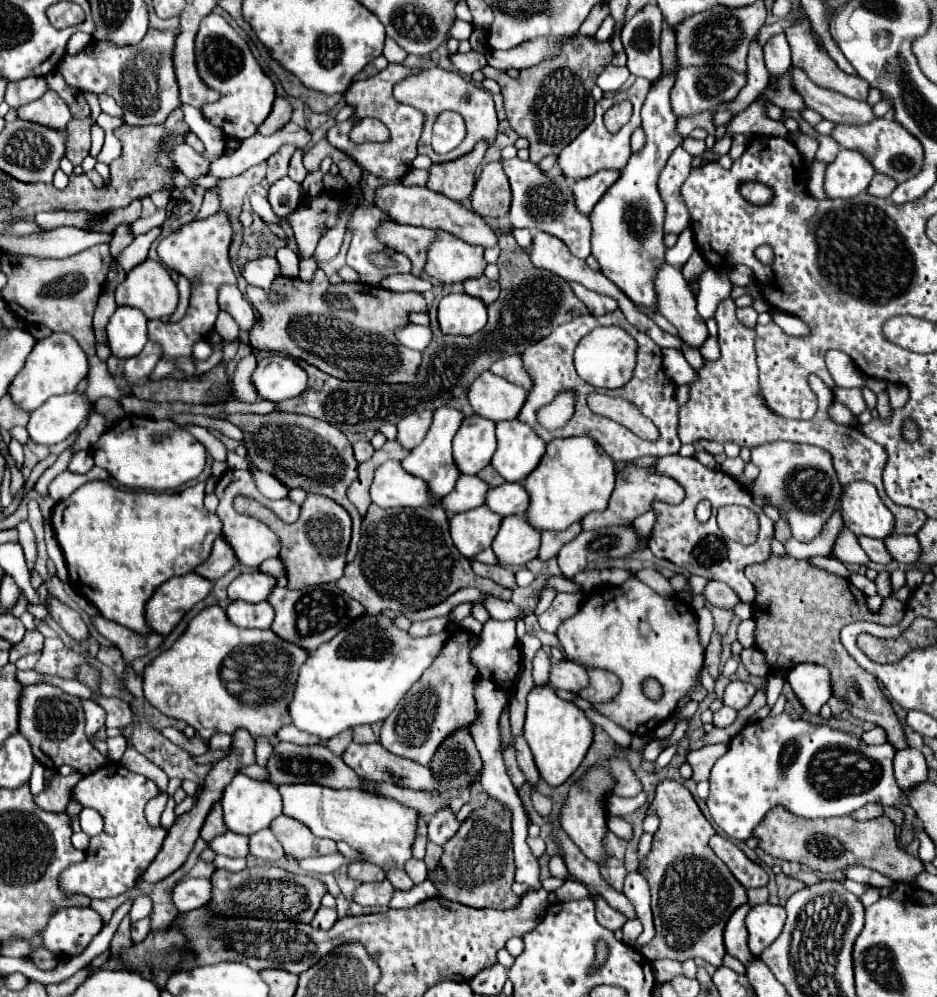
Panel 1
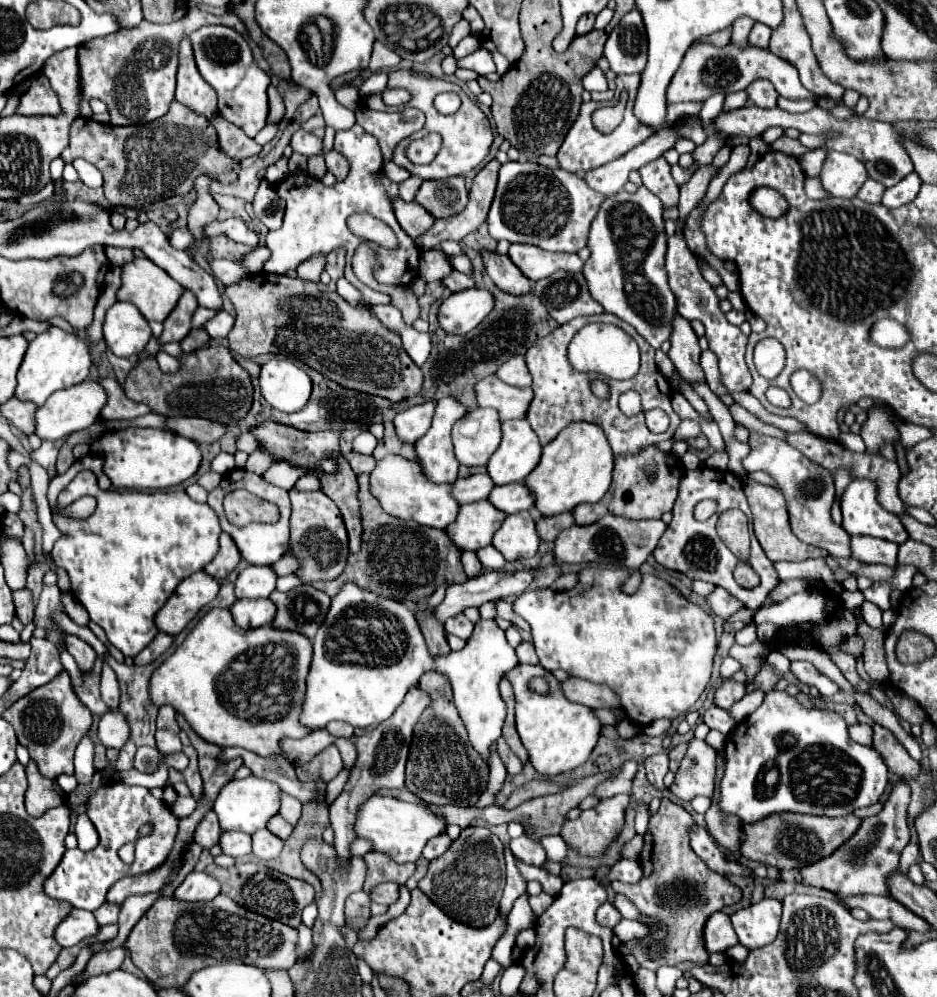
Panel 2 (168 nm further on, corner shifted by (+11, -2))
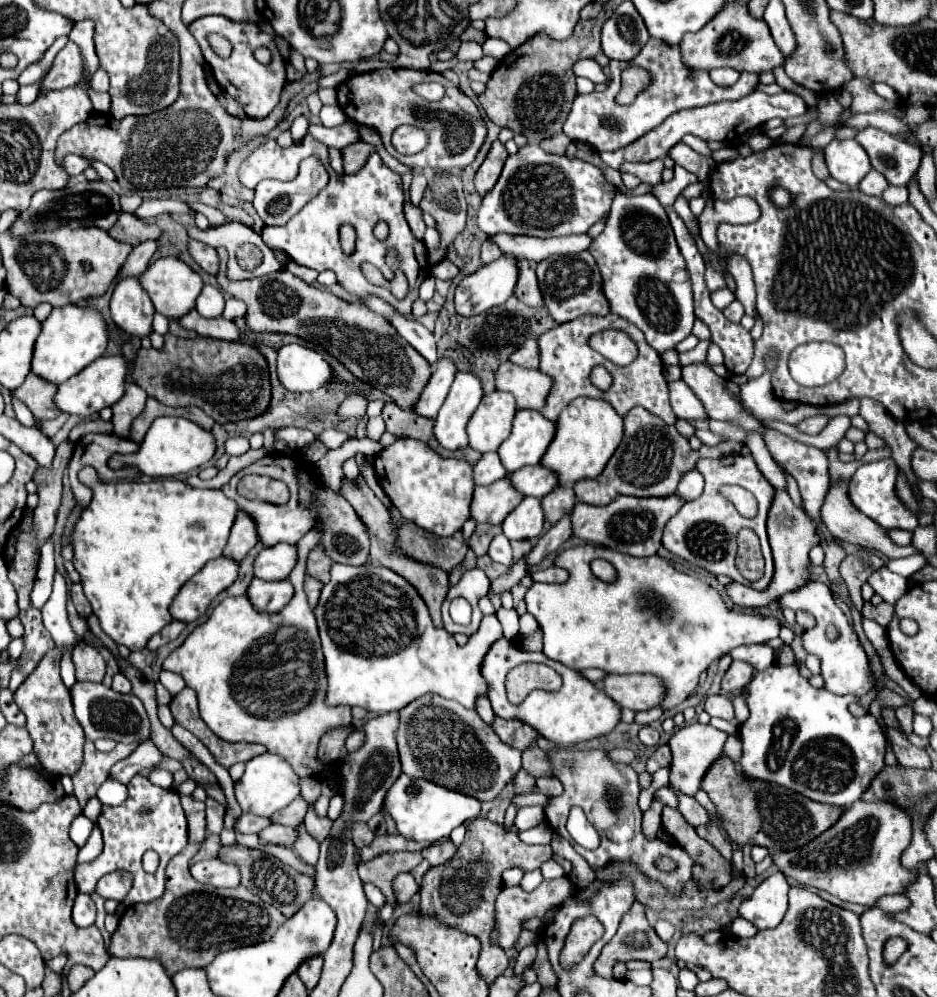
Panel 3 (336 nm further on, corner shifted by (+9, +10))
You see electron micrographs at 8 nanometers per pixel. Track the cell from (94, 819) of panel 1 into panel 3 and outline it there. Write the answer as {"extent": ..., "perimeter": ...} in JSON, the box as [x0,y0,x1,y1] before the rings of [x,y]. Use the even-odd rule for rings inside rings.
{"extent":[77,825,103,863],"perimeter":[[[95,825],[93,833],[91,833],[91,837],[89,837],[89,841],[87,841],[87,845],[79,851],[77,861],[79,861],[79,863],[93,861],[93,859],[101,853],[101,849],[103,849],[103,839],[101,839],[101,831],[99,831],[99,827]]]}

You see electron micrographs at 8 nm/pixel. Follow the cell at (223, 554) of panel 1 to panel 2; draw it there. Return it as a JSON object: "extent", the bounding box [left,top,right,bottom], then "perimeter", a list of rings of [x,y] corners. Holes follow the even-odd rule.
{"extent":[203,533,241,581],"perimeter":[[[221,533],[219,551],[217,551],[215,559],[209,565],[205,565],[203,571],[209,573],[213,579],[221,581],[223,577],[227,577],[237,567],[239,561],[241,561],[241,555],[239,555],[239,549],[235,547],[233,539],[227,533]]]}

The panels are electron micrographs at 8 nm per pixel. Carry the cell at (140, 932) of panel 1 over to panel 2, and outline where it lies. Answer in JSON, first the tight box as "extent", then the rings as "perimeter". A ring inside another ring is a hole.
{"extent":[81,947,127,979],"perimeter":[[[117,947],[113,951],[107,951],[107,953],[97,953],[91,957],[85,973],[81,975],[81,979],[87,979],[91,975],[99,975],[99,973],[105,973],[105,971],[113,971],[113,969],[119,969],[123,959],[125,959],[125,953],[127,949],[125,947]]]}

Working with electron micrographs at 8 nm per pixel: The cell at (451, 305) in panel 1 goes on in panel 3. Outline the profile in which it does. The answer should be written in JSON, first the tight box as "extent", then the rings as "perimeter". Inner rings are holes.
{"extent":[455,255,519,317],"perimeter":[[[501,255],[499,259],[479,267],[473,275],[465,277],[455,291],[457,313],[469,317],[479,315],[495,305],[503,305],[513,295],[519,277],[519,261]]]}

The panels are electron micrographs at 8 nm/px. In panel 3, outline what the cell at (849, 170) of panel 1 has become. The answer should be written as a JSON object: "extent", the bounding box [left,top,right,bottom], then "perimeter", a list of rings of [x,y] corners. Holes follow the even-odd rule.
{"extent":[825,139,871,187],"perimeter":[[[833,139],[825,149],[825,163],[833,179],[857,187],[871,169],[865,149],[853,139]]]}

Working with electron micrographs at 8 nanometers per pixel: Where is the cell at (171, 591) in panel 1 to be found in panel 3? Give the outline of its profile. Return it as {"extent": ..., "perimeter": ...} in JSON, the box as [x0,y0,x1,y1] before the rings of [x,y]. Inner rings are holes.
{"extent":[169,557,239,621],"perimeter":[[[227,557],[209,561],[197,575],[193,575],[181,591],[175,595],[169,613],[177,621],[195,621],[205,615],[211,601],[225,589],[229,589],[239,575],[239,563]]]}

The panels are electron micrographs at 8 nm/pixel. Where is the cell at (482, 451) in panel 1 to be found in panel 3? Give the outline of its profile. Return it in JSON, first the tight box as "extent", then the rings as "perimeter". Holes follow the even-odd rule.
{"extent":[467,391,517,453],"perimeter":[[[493,391],[485,395],[467,425],[469,445],[479,453],[497,451],[511,433],[515,411],[517,405],[511,393]]]}

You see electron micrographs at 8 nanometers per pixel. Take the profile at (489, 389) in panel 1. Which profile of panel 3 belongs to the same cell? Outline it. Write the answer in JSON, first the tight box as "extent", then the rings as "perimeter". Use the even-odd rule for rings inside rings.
{"extent":[497,361,551,411],"perimeter":[[[511,361],[503,363],[497,373],[497,389],[509,391],[515,395],[517,407],[521,409],[535,409],[539,411],[543,407],[543,401],[547,399],[547,393],[551,391],[551,377],[547,377],[541,369],[527,369],[519,367]]]}

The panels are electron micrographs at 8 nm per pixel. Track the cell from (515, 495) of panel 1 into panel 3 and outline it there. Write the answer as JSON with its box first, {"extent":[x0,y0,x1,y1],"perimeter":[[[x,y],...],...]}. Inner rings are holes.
{"extent":[511,465,559,499],"perimeter":[[[543,465],[523,467],[515,473],[511,473],[511,481],[513,481],[515,489],[521,491],[523,495],[533,495],[539,499],[545,497],[547,493],[551,493],[551,489],[555,489],[559,485],[557,473]]]}

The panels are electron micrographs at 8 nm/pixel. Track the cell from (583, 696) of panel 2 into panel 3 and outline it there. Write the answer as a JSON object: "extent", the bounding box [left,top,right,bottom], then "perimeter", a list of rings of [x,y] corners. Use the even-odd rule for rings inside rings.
{"extent":[597,673,665,711],"perimeter":[[[651,673],[643,675],[607,675],[603,683],[597,683],[603,691],[621,707],[633,711],[647,711],[661,705],[665,697],[665,685]]]}

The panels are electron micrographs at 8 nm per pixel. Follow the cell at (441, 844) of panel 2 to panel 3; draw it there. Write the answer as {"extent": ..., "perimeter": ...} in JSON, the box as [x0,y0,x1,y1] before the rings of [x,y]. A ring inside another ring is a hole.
{"extent":[421,841,457,867],"perimeter":[[[449,841],[443,845],[431,845],[431,847],[423,849],[421,855],[431,863],[431,867],[435,867],[435,865],[445,865],[455,855],[455,851],[457,851],[457,847]]]}

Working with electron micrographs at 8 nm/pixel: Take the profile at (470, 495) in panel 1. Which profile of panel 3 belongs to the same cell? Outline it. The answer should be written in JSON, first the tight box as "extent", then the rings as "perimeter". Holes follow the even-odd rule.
{"extent":[475,451,507,485],"perimeter":[[[495,451],[485,453],[475,465],[475,485],[489,485],[505,475],[507,475],[507,471]]]}

